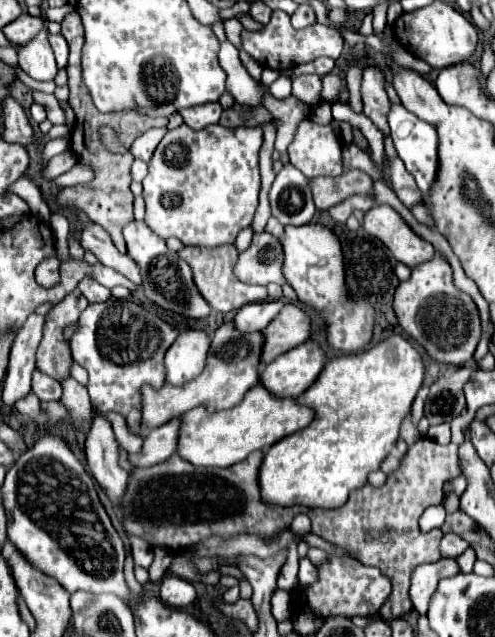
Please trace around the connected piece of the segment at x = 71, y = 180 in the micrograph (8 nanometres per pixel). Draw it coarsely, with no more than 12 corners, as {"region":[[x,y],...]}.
{"region":[[75,162],[69,172],[53,180],[53,184],[77,186],[95,178],[87,164]]}

